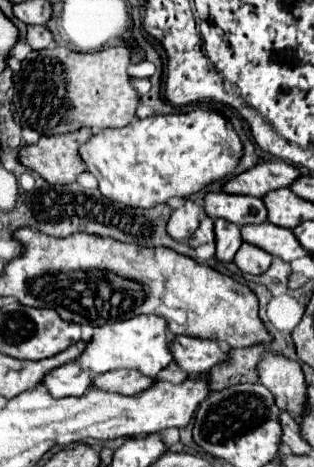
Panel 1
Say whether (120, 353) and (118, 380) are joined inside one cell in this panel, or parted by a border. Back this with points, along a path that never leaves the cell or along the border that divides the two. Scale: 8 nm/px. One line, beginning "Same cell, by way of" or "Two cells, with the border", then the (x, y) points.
Two cells, with the border (93, 374), (107, 373), (115, 370), (138, 370), (140, 373), (146, 374), (148, 377), (154, 378)

